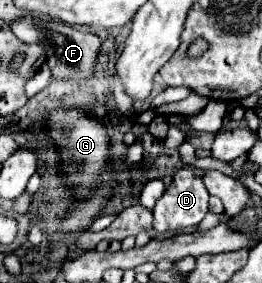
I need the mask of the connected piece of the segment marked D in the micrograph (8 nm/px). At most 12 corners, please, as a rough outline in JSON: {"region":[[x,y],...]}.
{"region":[[189,166],[153,208],[157,232],[189,230],[209,212],[209,192]]}

